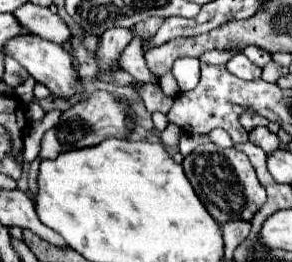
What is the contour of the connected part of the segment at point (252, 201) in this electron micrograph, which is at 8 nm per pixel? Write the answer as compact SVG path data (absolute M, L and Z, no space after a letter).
M216 144L198 146L184 158L182 168L184 168L190 184L194 186L198 198L206 206L206 210L220 224L226 224L230 220L252 222L254 214L266 202L266 190L258 182L250 160L246 158L244 152L240 152L236 148L220 148Z

